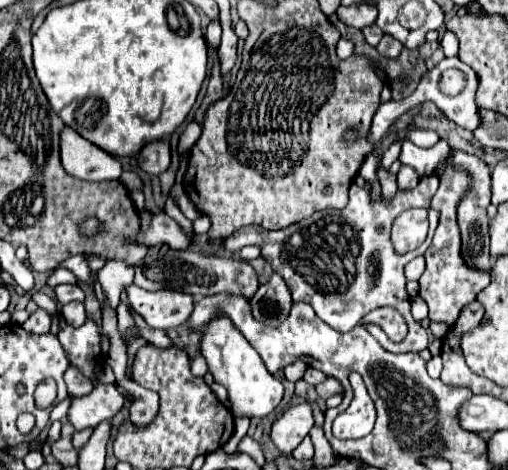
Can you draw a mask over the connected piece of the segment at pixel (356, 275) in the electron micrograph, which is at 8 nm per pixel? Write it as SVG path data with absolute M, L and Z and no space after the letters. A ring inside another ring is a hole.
M435 175L423 177L415 189L405 193L397 191L393 201L387 205L383 205L381 199L373 203L369 199L369 189L363 189L353 183L349 187L349 203L345 209L323 209L299 223L293 223L291 227L283 227L277 231L263 231L263 227L247 225L229 235L229 239L223 239L221 247L227 253L237 253L249 245L259 247L261 257L287 283L293 301L311 305L315 309L315 315L337 331L351 331L371 309L395 307L407 321L407 339L403 339L401 343L391 343L391 339L383 335L381 327L375 327L375 339L389 351L417 353L427 349L429 341L427 331L411 317L411 303L405 291L403 269L413 257L423 255L427 251L433 231L437 227L439 213L429 207L431 197L435 193L435 183ZM413 207L427 207L429 235L419 249L399 255L391 247L391 223L399 213ZM353 251L359 251L359 259L349 259Z

